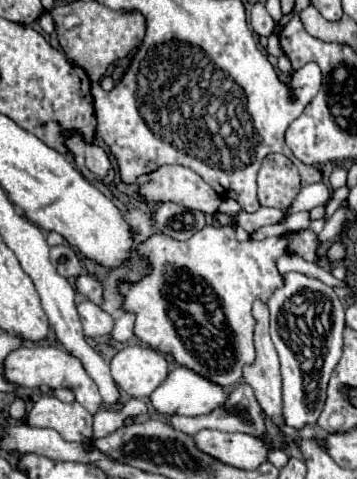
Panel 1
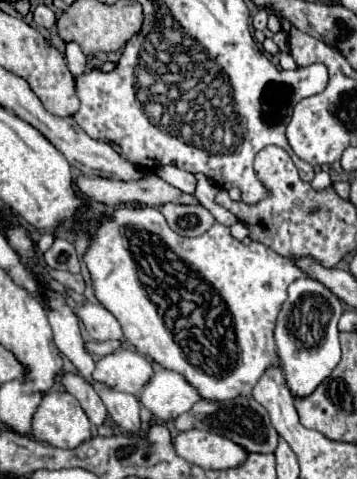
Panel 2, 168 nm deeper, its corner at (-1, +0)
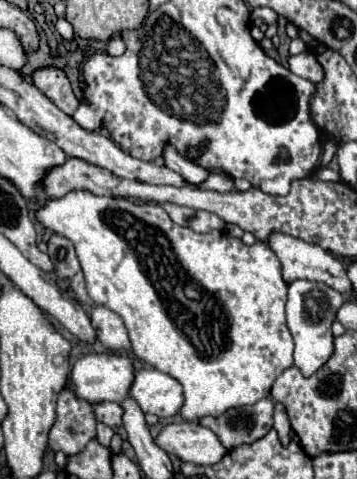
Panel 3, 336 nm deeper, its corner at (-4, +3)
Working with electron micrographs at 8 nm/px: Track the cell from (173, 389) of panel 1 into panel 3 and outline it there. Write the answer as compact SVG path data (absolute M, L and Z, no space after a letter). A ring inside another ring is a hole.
M143 368L137 372L131 386L131 396L137 400L143 412L159 418L173 418L183 406L181 382L155 368Z

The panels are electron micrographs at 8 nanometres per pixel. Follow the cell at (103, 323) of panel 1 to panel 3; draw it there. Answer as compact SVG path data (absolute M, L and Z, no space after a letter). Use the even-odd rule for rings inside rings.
M101 304L93 306L91 326L95 328L97 338L105 348L117 350L117 352L119 350L131 350L127 330L125 330L125 324L123 324L121 316L111 312L109 308L105 308Z

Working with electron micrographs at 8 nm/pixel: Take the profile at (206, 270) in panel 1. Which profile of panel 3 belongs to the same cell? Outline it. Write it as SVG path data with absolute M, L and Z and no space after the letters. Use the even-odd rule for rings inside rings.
M69 192L69 196L57 198L57 200L49 200L45 202L39 210L37 210L37 220L53 230L59 236L69 238L75 244L79 262L81 262L81 270L85 274L85 282L87 282L87 292L93 298L93 302L107 306L109 310L117 312L123 322L125 328L129 332L129 340L131 340L131 348L135 350L135 356L151 366L155 366L157 370L177 378L183 384L183 394L185 394L185 404L181 408L181 416L183 420L189 422L197 422L201 416L213 414L219 416L223 414L227 408L235 408L235 406L245 406L245 404L255 404L261 398L267 398L273 386L273 380L287 368L293 366L293 338L289 336L289 330L285 326L285 302L287 302L287 282L283 280L281 274L281 262L275 256L275 252L269 248L269 244L263 242L255 242L253 246L243 244L239 238L229 236L223 230L213 230L207 234L195 234L191 228L181 228L177 226L167 212L163 210L161 204L157 202L149 202L149 204L135 204L127 198L103 198L103 196L93 196L91 192Z

